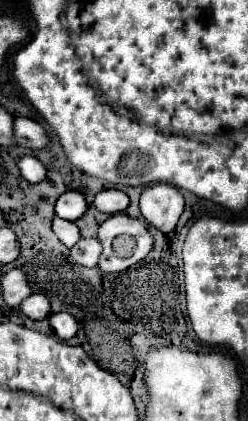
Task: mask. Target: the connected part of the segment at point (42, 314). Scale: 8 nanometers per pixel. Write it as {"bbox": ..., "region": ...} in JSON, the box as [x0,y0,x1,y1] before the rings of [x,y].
{"bbox":[19,293,51,319],"region":[[[35,293],[35,295],[29,295],[29,297],[25,299],[25,303],[19,305],[19,309],[21,309],[29,319],[45,319],[45,317],[49,317],[49,311],[51,311],[47,297],[45,297],[45,295],[37,295],[37,293]]]}

